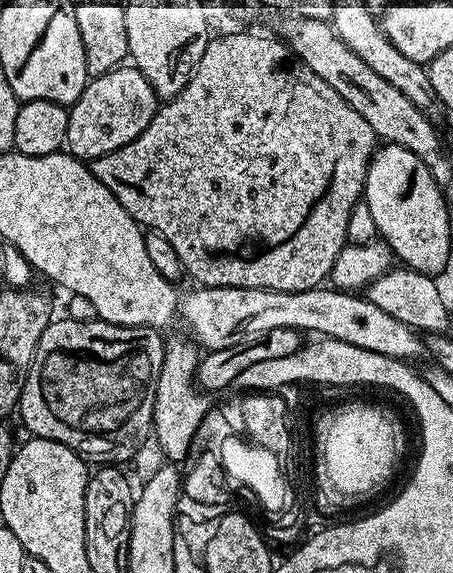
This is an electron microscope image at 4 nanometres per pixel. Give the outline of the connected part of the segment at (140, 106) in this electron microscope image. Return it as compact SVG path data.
M122 66L90 79L82 96L69 108L65 148L69 155L92 162L139 138L156 114L159 101L151 82L134 66Z

